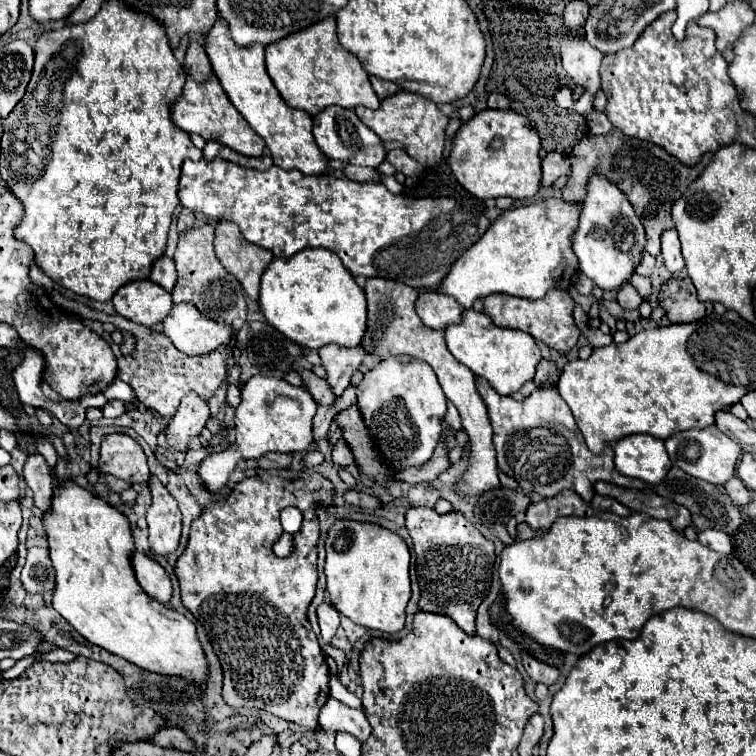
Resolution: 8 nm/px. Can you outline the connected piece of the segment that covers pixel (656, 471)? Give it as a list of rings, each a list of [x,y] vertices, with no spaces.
[[[634,434],[614,444],[616,470],[630,478],[640,478],[648,486],[664,482],[672,462],[666,454],[664,442],[648,434]]]

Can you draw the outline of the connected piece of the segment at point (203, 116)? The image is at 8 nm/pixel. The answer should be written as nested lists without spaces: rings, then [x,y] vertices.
[[[192,40],[188,46],[184,68],[188,76],[186,92],[182,92],[182,96],[172,106],[172,120],[176,122],[176,126],[188,134],[200,134],[206,140],[218,140],[244,156],[262,156],[266,146],[264,140],[248,126],[248,122],[244,122],[244,116],[228,102],[220,80],[212,74],[212,66],[204,48],[196,40]]]

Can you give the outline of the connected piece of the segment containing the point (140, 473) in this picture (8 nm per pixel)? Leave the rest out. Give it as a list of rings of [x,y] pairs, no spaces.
[[[108,434],[102,440],[98,470],[128,484],[148,482],[150,476],[142,446],[128,434]]]

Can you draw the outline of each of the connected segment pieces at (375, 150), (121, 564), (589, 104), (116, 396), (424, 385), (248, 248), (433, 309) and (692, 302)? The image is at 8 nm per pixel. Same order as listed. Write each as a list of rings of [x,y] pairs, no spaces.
[[[328,106],[320,114],[316,114],[314,116],[314,138],[316,138],[316,144],[320,146],[320,150],[332,160],[378,168],[386,156],[382,140],[368,126],[364,126],[360,122],[360,118],[356,116],[354,110],[348,110],[348,108]]]
[[[60,480],[54,486],[50,510],[44,512],[42,524],[48,536],[50,560],[56,570],[56,590],[54,590],[54,610],[64,616],[88,642],[158,674],[176,674],[192,682],[202,684],[208,674],[208,664],[200,642],[196,638],[196,626],[180,612],[152,600],[136,582],[132,570],[132,554],[136,552],[130,520],[118,512],[104,498],[78,486],[74,480]]]
[[[585,92],[578,100],[574,101],[572,109],[585,119],[588,119],[588,116],[593,109],[593,101],[594,97],[590,93]]]
[[[116,378],[106,390],[104,390],[104,396],[108,398],[108,400],[122,400],[122,402],[132,402],[136,396],[134,396],[134,390],[126,384],[126,382],[122,382],[120,378]]]
[[[408,356],[382,360],[376,368],[366,372],[364,380],[358,384],[358,406],[378,448],[394,470],[406,470],[428,462],[440,440],[446,398],[436,374],[432,374],[426,362]]]
[[[218,222],[216,224],[216,256],[222,266],[242,284],[244,292],[258,302],[260,298],[260,274],[264,266],[272,262],[272,252],[250,244],[240,234],[234,222]]]
[[[428,290],[418,296],[416,312],[426,326],[434,330],[444,330],[448,324],[460,322],[464,308],[452,296]]]
[[[688,278],[666,282],[658,298],[660,298],[660,306],[668,312],[668,318],[674,324],[694,322],[714,312],[712,302],[698,300],[696,288]]]

